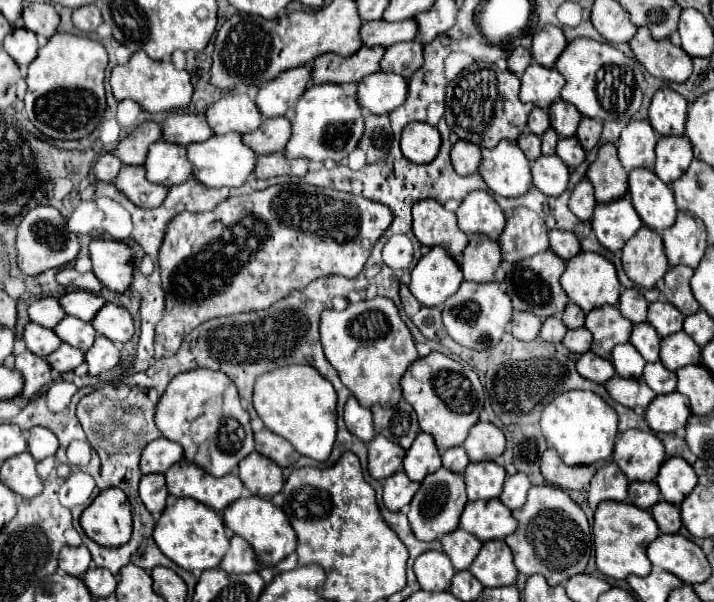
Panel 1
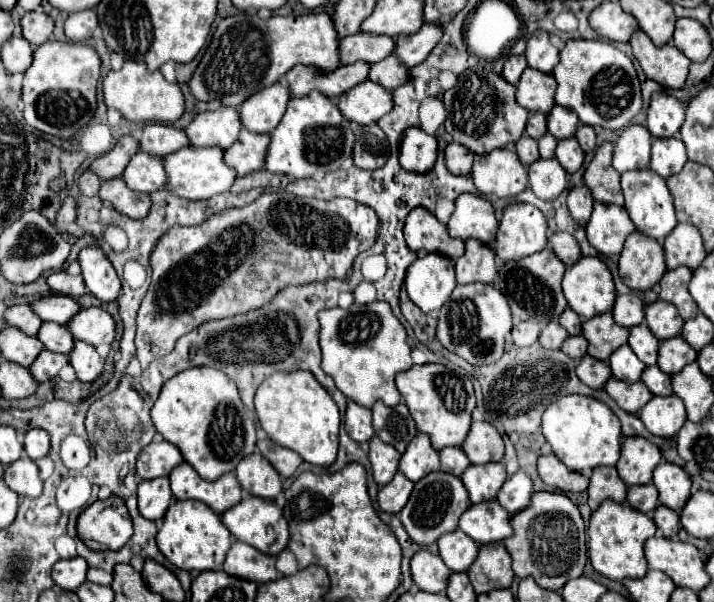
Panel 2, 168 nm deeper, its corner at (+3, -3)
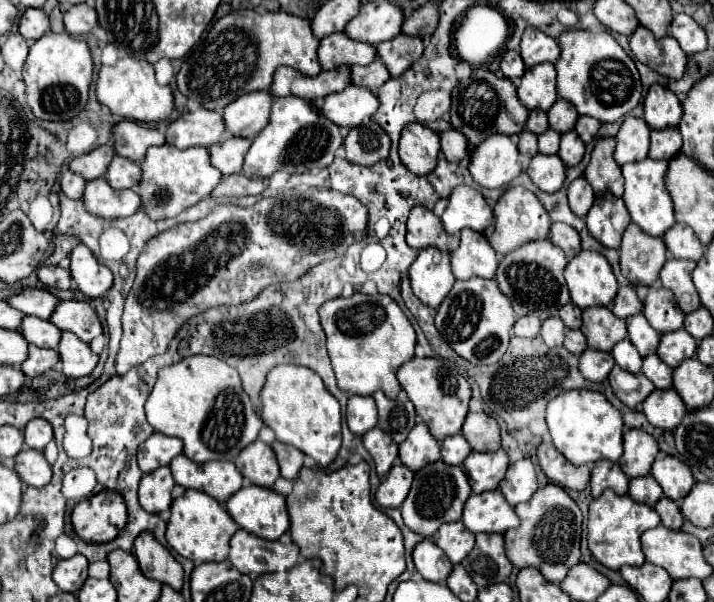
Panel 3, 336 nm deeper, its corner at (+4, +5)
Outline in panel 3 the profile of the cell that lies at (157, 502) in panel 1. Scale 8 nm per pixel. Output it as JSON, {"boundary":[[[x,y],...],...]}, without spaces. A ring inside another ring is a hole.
{"boundary":[[[160,467],[148,475],[142,477],[138,497],[140,505],[148,513],[160,513],[170,509],[172,503],[172,489],[174,489],[174,479],[170,473],[170,467]]]}

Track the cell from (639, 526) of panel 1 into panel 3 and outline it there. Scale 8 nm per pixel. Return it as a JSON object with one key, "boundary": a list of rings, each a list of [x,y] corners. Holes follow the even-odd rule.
{"boundary":[[[612,489],[604,491],[598,499],[590,503],[590,517],[588,517],[588,547],[598,563],[610,569],[620,569],[624,565],[642,565],[644,553],[640,549],[640,535],[646,529],[658,527],[660,517],[658,513],[644,505],[632,501],[628,495],[616,495]]]}

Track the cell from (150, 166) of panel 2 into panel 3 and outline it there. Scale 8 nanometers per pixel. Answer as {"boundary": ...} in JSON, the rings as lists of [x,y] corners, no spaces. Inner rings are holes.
{"boundary":[[[114,157],[106,169],[106,181],[112,189],[132,189],[140,181],[140,165],[124,157]]]}

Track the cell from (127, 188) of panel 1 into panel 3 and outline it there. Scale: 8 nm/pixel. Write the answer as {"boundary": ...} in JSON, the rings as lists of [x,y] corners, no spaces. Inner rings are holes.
{"boundary":[[[104,177],[86,183],[82,201],[88,213],[104,219],[128,217],[140,209],[140,197],[132,189],[112,189]]]}

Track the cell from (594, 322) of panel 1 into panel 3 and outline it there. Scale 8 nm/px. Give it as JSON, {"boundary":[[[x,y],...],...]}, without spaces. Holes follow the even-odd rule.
{"boundary":[[[592,307],[592,309],[584,309],[582,313],[582,333],[588,339],[588,347],[598,349],[598,351],[612,351],[612,347],[622,341],[626,337],[626,321],[618,319],[608,307]]]}

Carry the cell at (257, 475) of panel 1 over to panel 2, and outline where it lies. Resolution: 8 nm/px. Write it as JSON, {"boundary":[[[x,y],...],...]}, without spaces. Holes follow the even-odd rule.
{"boundary":[[[259,451],[241,459],[235,473],[237,473],[239,485],[255,497],[275,499],[281,493],[279,473],[271,467],[271,463]]]}

